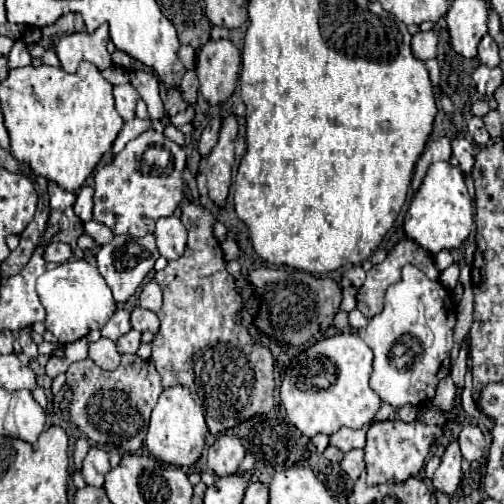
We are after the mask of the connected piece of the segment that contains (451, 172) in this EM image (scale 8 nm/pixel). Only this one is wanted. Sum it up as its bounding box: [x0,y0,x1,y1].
[404,162,474,254]

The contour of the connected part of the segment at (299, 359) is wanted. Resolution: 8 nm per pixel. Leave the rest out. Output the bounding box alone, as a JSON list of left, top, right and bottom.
[280,332,382,438]

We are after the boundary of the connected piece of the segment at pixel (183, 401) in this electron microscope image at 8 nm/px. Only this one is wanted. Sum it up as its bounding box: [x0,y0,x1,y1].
[146,384,208,468]

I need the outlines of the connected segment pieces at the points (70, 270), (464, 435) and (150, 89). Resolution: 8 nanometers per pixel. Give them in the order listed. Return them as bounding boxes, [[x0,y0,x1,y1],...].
[[36,260,116,344],[458,426,486,462],[130,72,164,120]]

